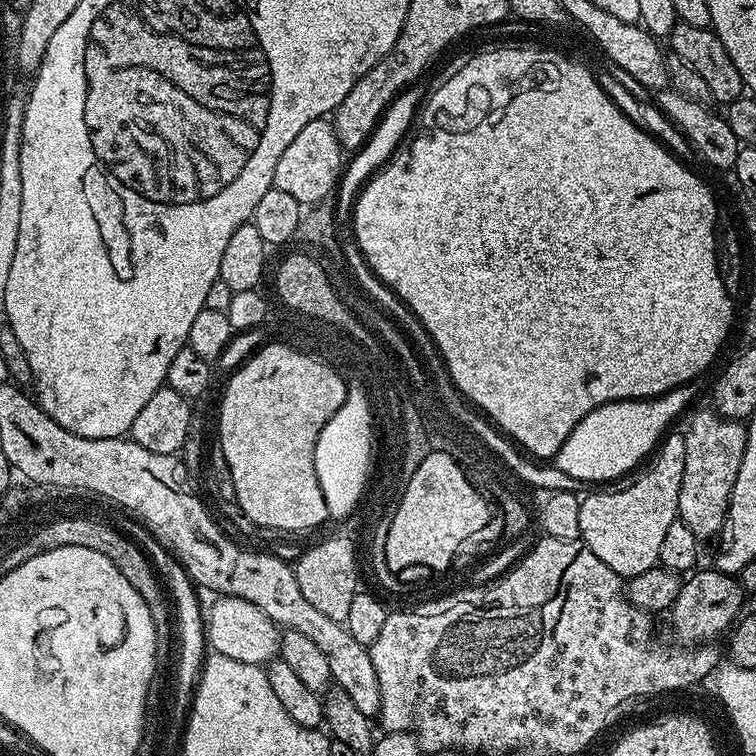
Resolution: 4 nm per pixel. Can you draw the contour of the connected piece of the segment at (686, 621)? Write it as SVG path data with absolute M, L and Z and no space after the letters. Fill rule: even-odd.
M715 570L700 571L693 571L681 583L678 598L672 603L670 609L672 632L680 639L677 641L688 646L704 646L712 642L715 636L722 635L724 631L727 633L737 623L741 615L740 607L746 599L746 593L740 587L740 582L735 575Z

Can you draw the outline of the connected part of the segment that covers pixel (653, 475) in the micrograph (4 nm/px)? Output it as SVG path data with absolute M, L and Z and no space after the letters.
M669 431L655 449L652 465L633 484L617 492L592 492L581 499L578 514L580 539L622 578L637 576L642 574L642 570L657 567L662 538L670 522L679 517L685 453L684 432Z

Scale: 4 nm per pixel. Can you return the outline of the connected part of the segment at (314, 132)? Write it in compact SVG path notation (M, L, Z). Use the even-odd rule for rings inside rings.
M321 118L310 122L294 137L294 142L286 146L282 158L278 158L278 167L274 169L272 186L298 198L301 206L313 206L329 199L337 187L342 175L340 164L342 149L331 119Z

